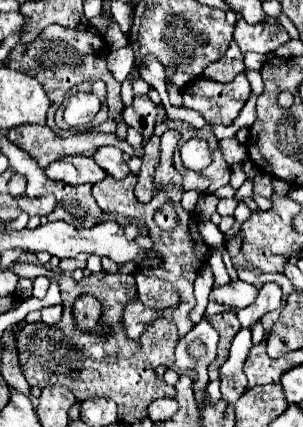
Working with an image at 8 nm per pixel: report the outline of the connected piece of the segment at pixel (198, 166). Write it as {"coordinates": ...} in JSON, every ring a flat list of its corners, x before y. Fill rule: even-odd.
{"coordinates":[[191,138,189,142,185,142,181,146,181,160,185,168,195,170,195,172,207,168,211,164,211,152,207,148,207,142,199,138]]}

